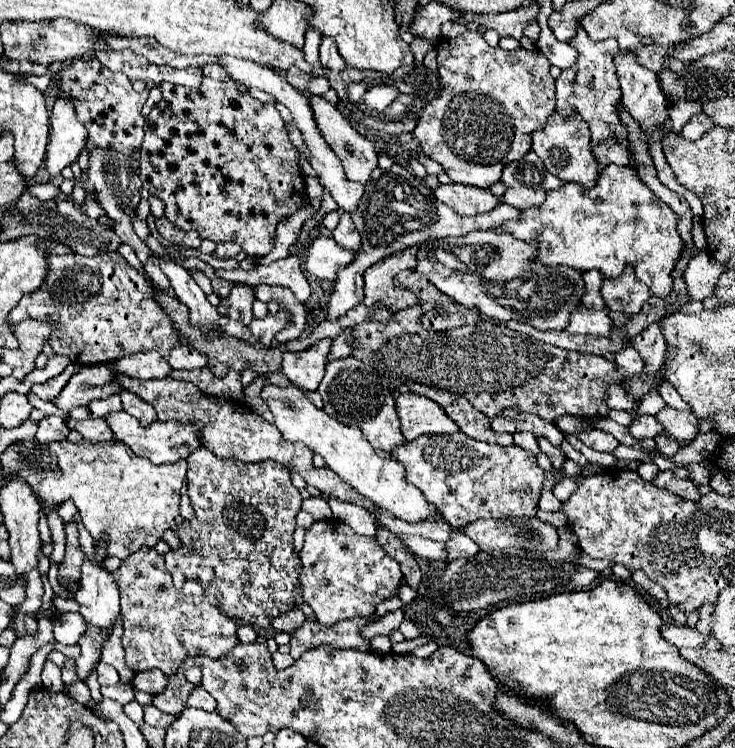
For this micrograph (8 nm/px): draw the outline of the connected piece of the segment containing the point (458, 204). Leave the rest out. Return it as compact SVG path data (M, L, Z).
M465 184L439 186L435 190L435 198L441 200L443 204L451 206L455 212L459 212L463 216L483 214L483 212L489 212L493 206L499 204L499 200L489 190L465 186Z

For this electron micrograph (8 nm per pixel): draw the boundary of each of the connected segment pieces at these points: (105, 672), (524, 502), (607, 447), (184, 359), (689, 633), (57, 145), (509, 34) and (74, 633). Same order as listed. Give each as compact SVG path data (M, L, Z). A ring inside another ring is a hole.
M99 662L97 664L97 674L99 674L99 684L101 686L115 686L119 682L119 674L113 666L105 664L105 662Z
M461 432L457 434L433 434L419 436L413 442L407 442L393 450L393 458L407 466L407 480L417 486L425 498L435 504L441 516L453 528L465 528L467 524L479 518L493 520L513 520L513 518L535 518L537 516L537 500L543 488L543 470L537 466L535 456L515 444L497 446L473 440Z
M587 428L587 430L581 430L577 434L577 438L587 444L589 448L597 450L597 452L613 452L617 446L619 446L619 440L613 438L611 434L603 432L603 430L597 430L597 428Z
M177 346L171 350L169 364L175 370L195 370L195 368L205 368L207 366L207 356L203 352L197 352L191 346Z
M669 624L669 626L661 628L661 634L669 644L673 644L677 648L685 648L685 646L703 648L703 642L707 640L707 636L699 634L695 628L689 628L689 626L673 626L673 624Z
M57 98L49 116L49 144L45 168L51 176L57 176L65 166L71 166L81 154L87 142L87 130L77 120L73 102L69 98Z
M529 4L527 8L521 6L511 12L501 12L501 14L465 14L467 22L477 22L485 28L497 30L501 38L515 38L521 40L523 28L539 14L539 4Z
M57 612L57 616L53 616L53 634L61 644L77 644L85 628L87 624L79 612Z

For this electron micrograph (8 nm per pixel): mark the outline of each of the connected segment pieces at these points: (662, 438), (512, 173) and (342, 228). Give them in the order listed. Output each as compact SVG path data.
M659 434L659 436L655 438L655 442L657 442L657 448L661 450L661 454L665 454L667 458L675 456L677 450L679 450L679 442L673 440L673 438L667 436L667 434Z
M533 150L521 160L509 162L501 174L501 182L505 184L505 204L517 210L543 204L547 190L555 190L563 184L559 178L551 176Z
M347 212L341 214L339 224L337 224L337 228L333 230L333 238L335 238L335 242L337 242L339 246L343 246L343 248L351 248L351 250L355 250L355 252L359 252L359 248L361 248L359 232L357 232L357 228L353 226L353 220L351 220L351 216L349 216Z

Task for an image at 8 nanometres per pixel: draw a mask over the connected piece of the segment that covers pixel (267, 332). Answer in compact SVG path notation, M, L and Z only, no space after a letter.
M281 308L277 314L267 314L265 318L253 318L249 328L253 330L253 336L257 336L263 344L271 344L273 336L285 328L285 324L291 320L291 312Z

